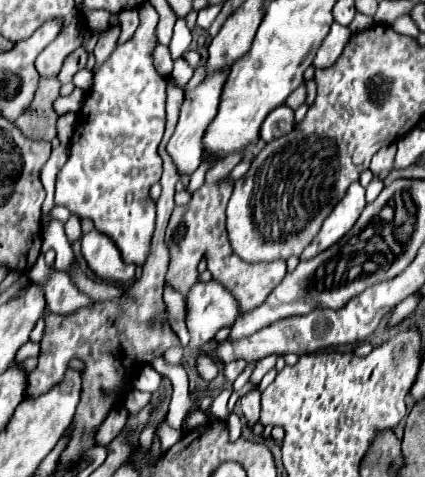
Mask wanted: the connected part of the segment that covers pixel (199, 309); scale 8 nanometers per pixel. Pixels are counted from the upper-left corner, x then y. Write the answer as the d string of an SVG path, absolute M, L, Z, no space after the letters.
M210 280L210 282L196 282L192 286L192 290L188 290L188 294L184 296L186 302L186 326L190 330L190 348L198 350L202 348L206 342L210 342L214 338L214 334L224 328L224 326L232 326L234 320L238 318L238 302L232 298L232 294L228 290L224 290L224 286L220 286L218 282Z

